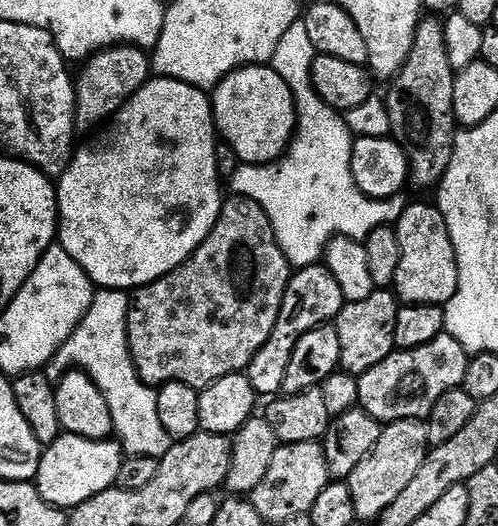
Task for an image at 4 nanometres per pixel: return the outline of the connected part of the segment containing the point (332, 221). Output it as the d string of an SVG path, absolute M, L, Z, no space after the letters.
M299 18L295 24L288 26L288 31L280 42L276 42L276 54L272 61L272 67L288 86L294 95L294 105L298 111L298 126L294 130L294 139L290 147L280 157L270 164L243 164L237 165L230 184L233 191L239 196L256 202L268 214L272 230L276 234L278 244L282 248L291 266L295 269L307 268L319 263L325 257L326 248L331 240L337 236L347 236L353 240L365 241L368 234L377 228L397 225L398 219L406 208L407 201L402 198L388 200L374 200L371 196L365 196L356 186L356 178L352 174L352 150L355 137L352 135L346 117L341 111L334 109L322 100L316 92L312 80L313 62L316 57L312 38L308 35L308 26L305 19Z

